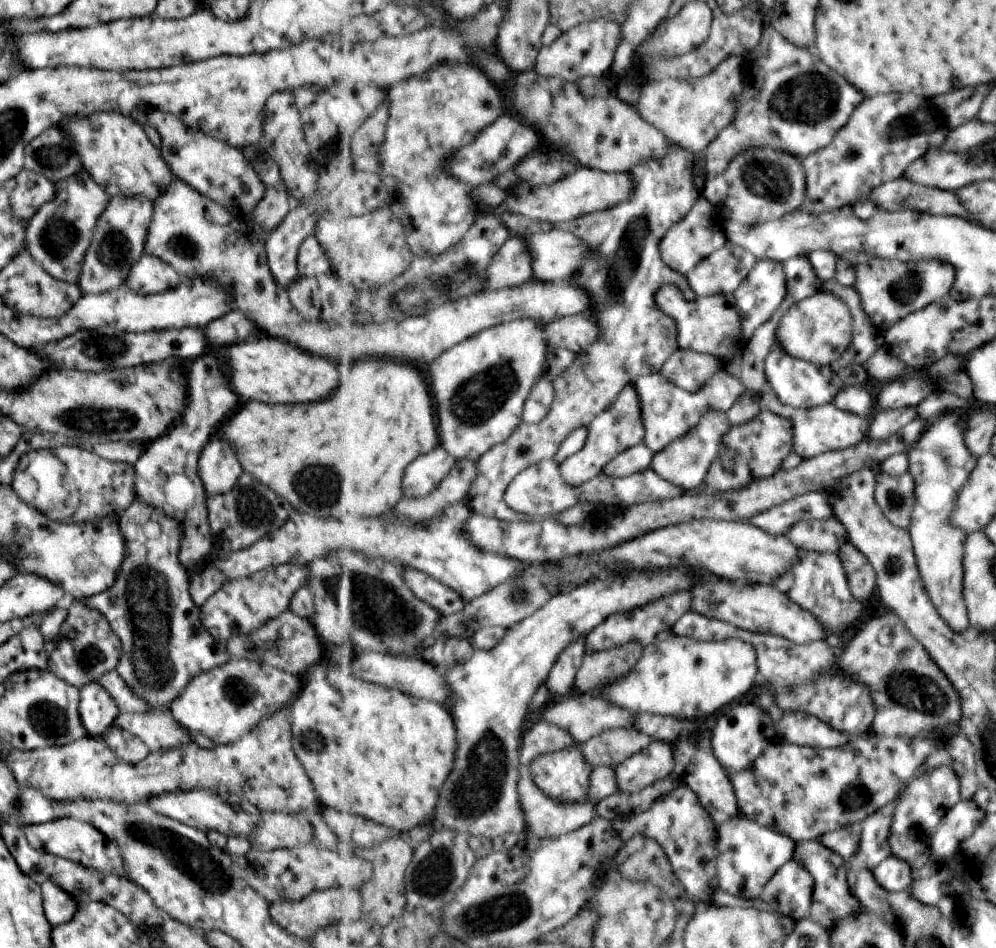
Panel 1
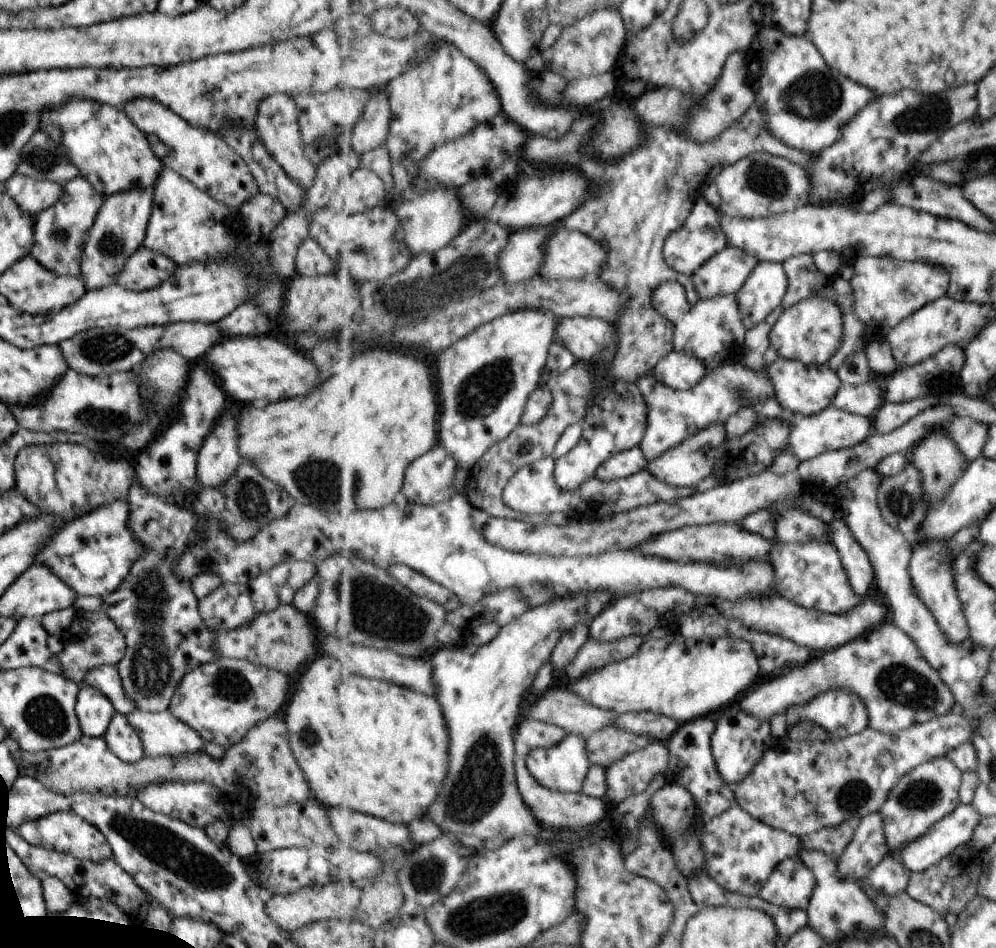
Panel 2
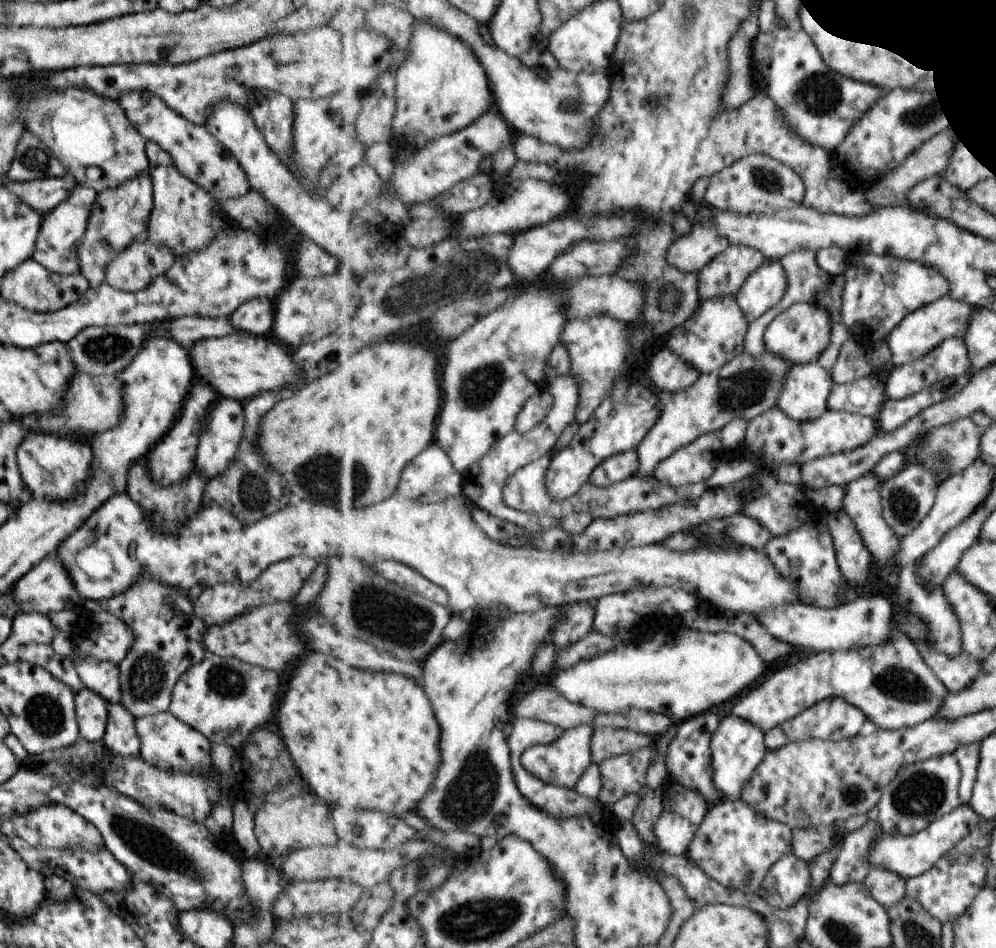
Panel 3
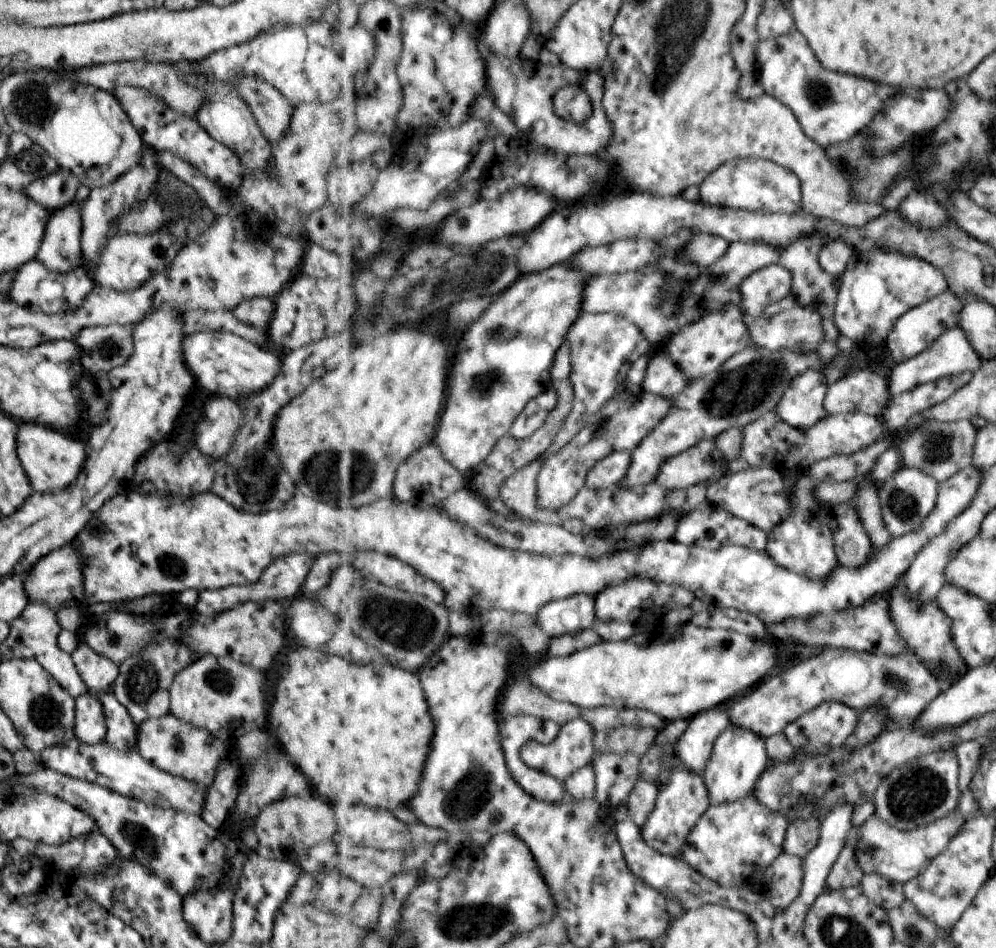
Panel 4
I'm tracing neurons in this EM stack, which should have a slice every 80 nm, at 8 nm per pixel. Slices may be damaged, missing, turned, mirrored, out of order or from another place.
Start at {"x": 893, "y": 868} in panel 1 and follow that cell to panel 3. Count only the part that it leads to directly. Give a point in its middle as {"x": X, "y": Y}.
{"x": 887, "y": 887}

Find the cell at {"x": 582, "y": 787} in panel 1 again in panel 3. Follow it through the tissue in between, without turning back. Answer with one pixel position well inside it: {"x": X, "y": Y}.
{"x": 562, "y": 764}

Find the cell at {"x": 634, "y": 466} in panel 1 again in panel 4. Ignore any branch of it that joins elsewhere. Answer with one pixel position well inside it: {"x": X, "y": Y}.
{"x": 611, "y": 469}

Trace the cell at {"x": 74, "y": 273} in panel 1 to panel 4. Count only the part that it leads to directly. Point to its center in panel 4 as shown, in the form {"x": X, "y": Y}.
{"x": 59, "y": 251}

